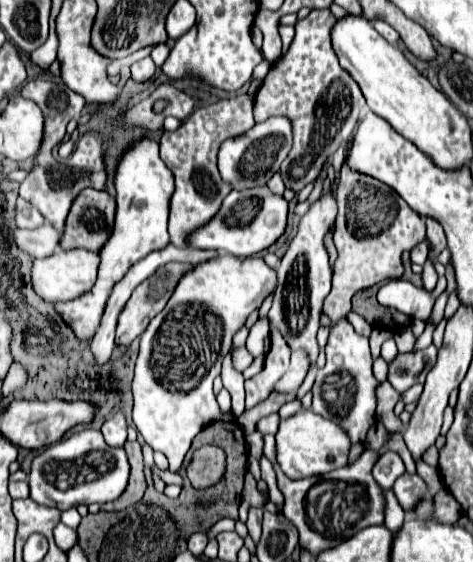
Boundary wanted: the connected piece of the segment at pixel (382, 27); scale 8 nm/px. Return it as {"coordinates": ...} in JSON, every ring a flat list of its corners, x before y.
{"coordinates":[[374,19,372,21,374,23,374,29,382,35,382,37,386,37,388,39,388,43,394,43,394,41,398,41,398,33,386,23,386,21,380,21,380,19]]}

